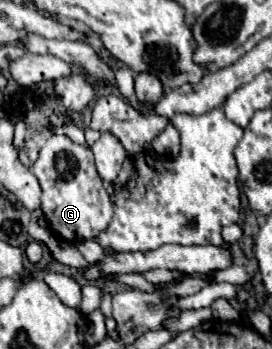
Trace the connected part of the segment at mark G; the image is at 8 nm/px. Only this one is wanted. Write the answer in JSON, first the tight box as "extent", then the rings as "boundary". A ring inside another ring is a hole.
{"extent":[32,134,114,244],"boundary":[[[52,134],[42,146],[38,160],[32,164],[32,172],[42,186],[42,212],[46,214],[50,230],[58,238],[70,244],[78,244],[96,238],[110,226],[114,204],[96,172],[90,148],[74,144],[64,134]],[[60,158],[66,162],[66,172],[72,176],[60,176]]]}

